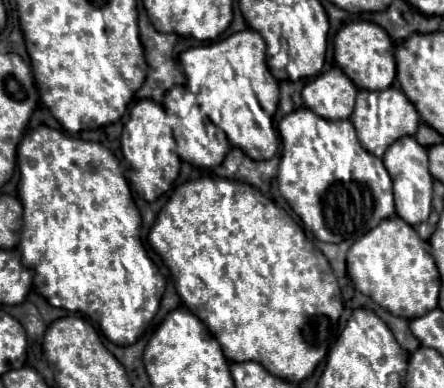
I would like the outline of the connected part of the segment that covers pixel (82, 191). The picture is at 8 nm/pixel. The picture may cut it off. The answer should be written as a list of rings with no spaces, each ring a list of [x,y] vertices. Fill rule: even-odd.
[[[40,125],[32,131],[28,132],[20,147],[18,147],[18,169],[20,169],[20,183],[18,187],[18,197],[22,201],[24,207],[24,227],[22,227],[22,235],[20,235],[20,255],[22,255],[22,263],[26,263],[26,267],[30,267],[34,271],[33,286],[34,289],[46,297],[46,301],[52,307],[62,307],[66,311],[78,311],[84,317],[88,317],[90,321],[94,321],[102,333],[116,345],[132,345],[138,341],[138,337],[146,331],[146,327],[150,325],[150,321],[154,319],[162,293],[164,293],[164,277],[160,275],[158,267],[154,267],[154,263],[148,259],[148,253],[140,241],[140,211],[132,201],[132,193],[130,187],[122,175],[120,169],[120,161],[114,157],[114,153],[110,149],[106,149],[102,143],[94,143],[94,141],[82,141],[82,139],[74,139],[70,135],[66,135],[64,131],[58,129],[50,129],[46,125]],[[88,165],[94,165],[96,171],[88,171]]]

